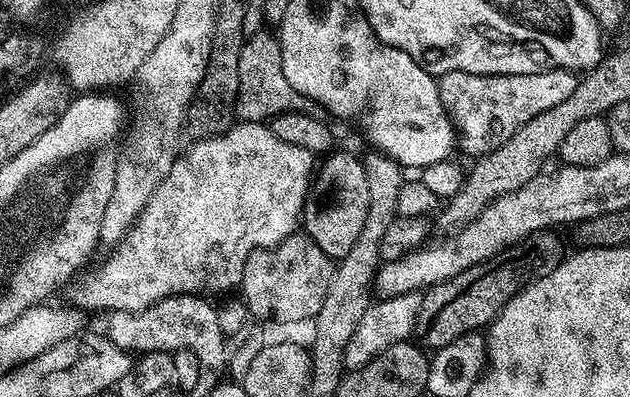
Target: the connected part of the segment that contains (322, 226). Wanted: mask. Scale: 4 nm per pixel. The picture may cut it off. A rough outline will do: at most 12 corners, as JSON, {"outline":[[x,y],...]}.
{"outline":[[358,157],[322,159],[302,229],[333,260],[357,244],[369,212]]}

